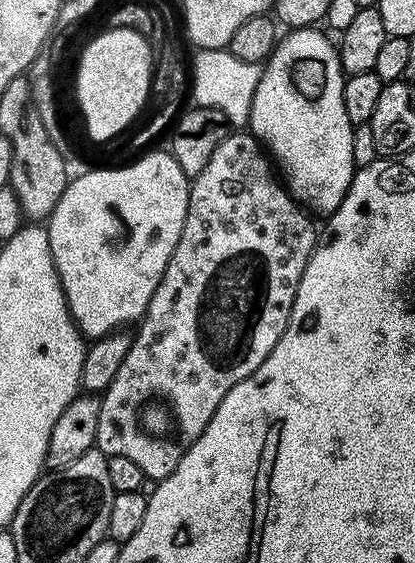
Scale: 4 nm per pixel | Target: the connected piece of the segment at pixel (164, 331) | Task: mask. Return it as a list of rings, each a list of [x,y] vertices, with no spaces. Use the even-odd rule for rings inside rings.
[[[236,129],[221,141],[206,165],[203,166],[202,171],[191,180],[188,189],[186,221],[182,225],[182,237],[178,237],[178,245],[166,265],[166,273],[154,293],[154,297],[150,297],[148,312],[144,314],[143,319],[139,320],[138,326],[135,328],[137,331],[134,331],[132,335],[130,353],[126,353],[126,361],[122,361],[122,369],[118,369],[114,381],[110,381],[110,385],[102,392],[100,412],[98,413],[98,437],[96,438],[96,447],[99,450],[107,456],[121,455],[127,457],[129,461],[135,461],[138,469],[142,469],[144,476],[157,480],[170,477],[170,473],[174,473],[174,469],[178,469],[178,461],[182,452],[188,451],[190,445],[194,445],[194,441],[198,441],[198,437],[206,429],[210,417],[214,417],[222,397],[226,397],[226,393],[230,393],[230,389],[234,389],[236,383],[240,383],[255,373],[258,365],[262,365],[262,361],[266,361],[266,357],[272,352],[274,345],[278,345],[282,333],[288,327],[294,297],[298,293],[298,285],[302,281],[302,273],[306,269],[308,258],[318,246],[318,231],[312,228],[312,223],[308,218],[310,218],[309,212],[289,195],[288,188],[278,178],[265,148],[256,136],[247,130]],[[150,409],[164,411],[166,427],[162,431],[150,429],[146,425],[146,413]],[[179,427],[180,447],[171,439]]]

